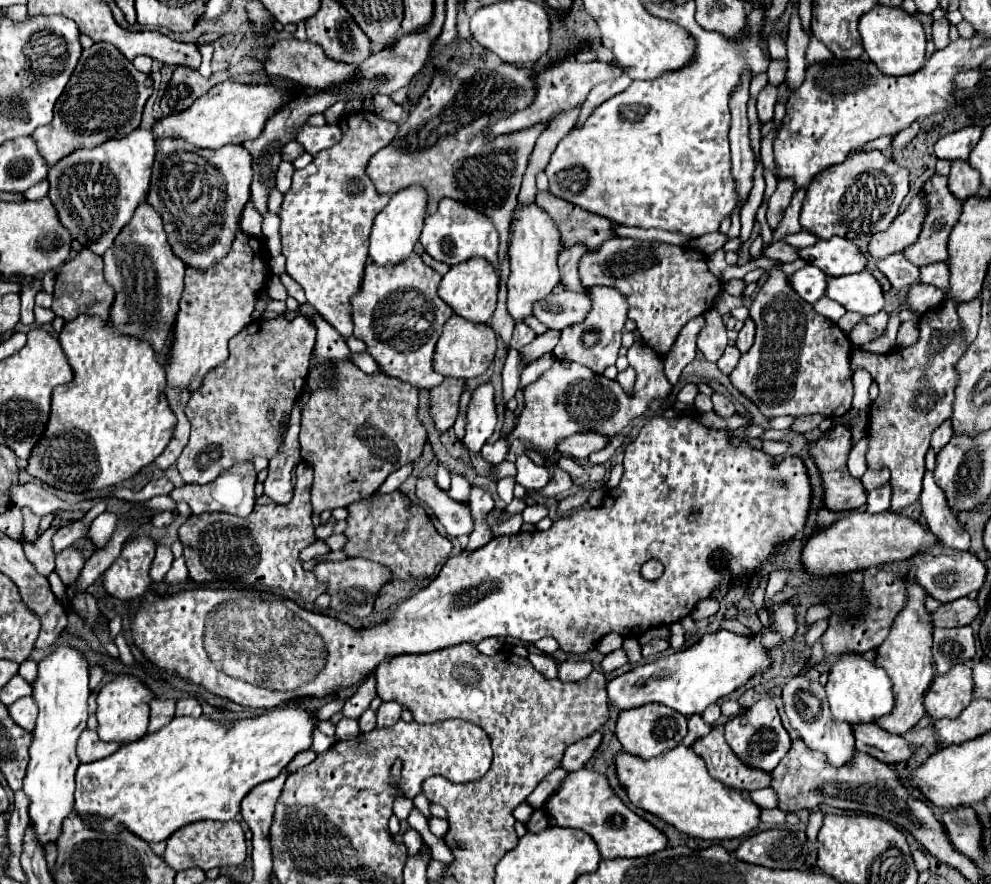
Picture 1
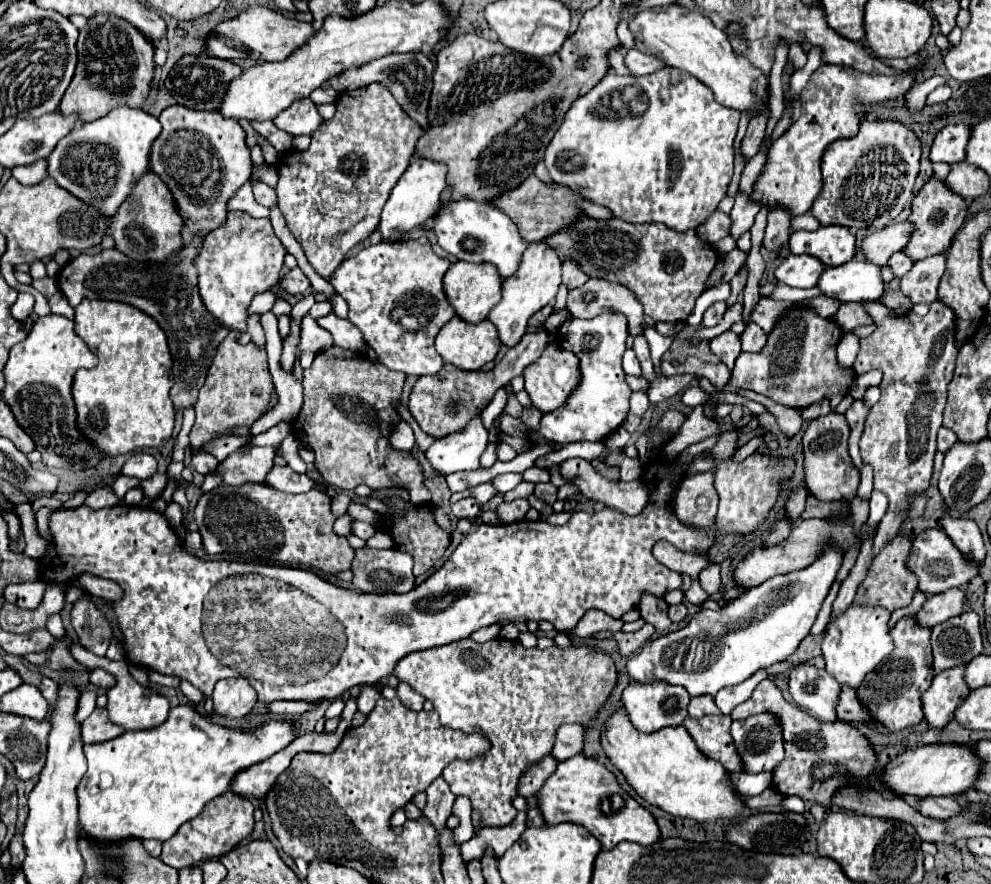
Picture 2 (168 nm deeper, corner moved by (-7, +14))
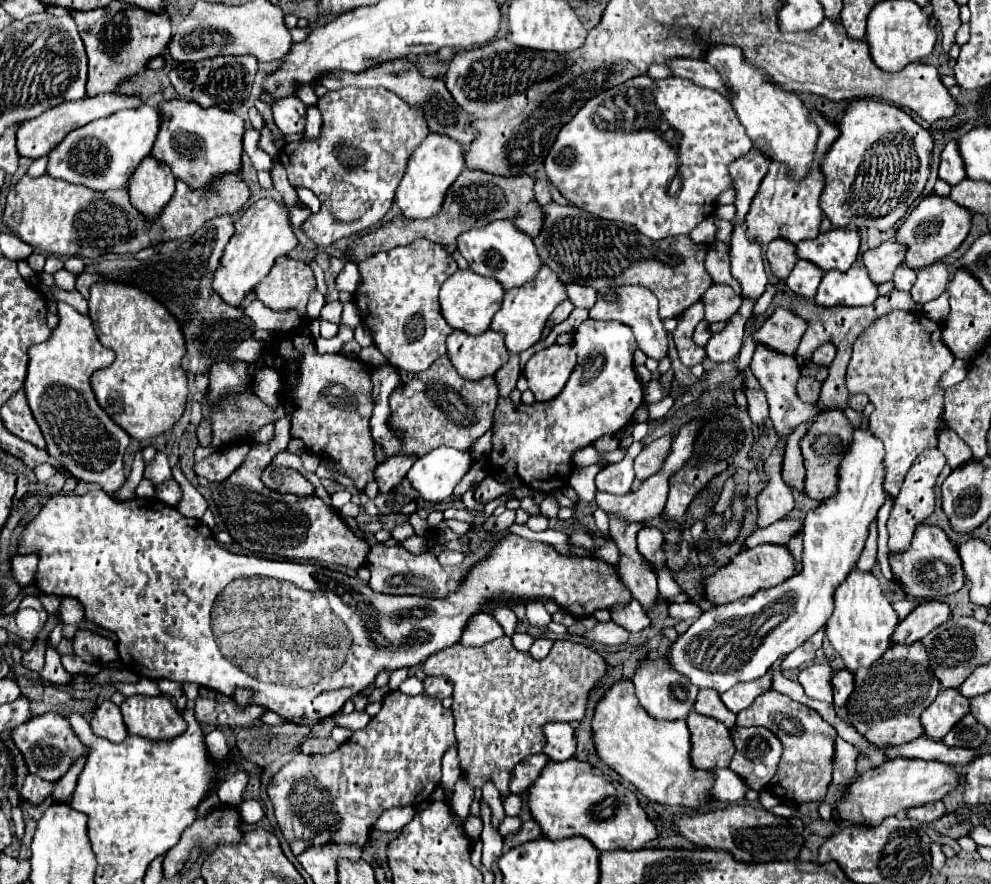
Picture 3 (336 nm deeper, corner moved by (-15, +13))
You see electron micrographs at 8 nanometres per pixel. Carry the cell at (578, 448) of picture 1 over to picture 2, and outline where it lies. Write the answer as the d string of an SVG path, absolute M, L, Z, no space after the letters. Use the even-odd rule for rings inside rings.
M601 313L593 319L567 319L559 327L561 347L573 351L581 361L581 385L571 393L567 403L555 413L545 413L541 419L541 435L557 443L573 441L603 441L615 431L629 413L631 389L625 383L621 357L625 353L627 319L619 313Z

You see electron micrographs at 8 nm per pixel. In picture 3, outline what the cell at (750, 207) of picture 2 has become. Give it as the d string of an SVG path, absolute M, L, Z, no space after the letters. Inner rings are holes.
M745 224L737 226L731 236L731 276L741 284L741 296L753 302L765 292L769 280L765 274L761 246L749 242L745 234Z

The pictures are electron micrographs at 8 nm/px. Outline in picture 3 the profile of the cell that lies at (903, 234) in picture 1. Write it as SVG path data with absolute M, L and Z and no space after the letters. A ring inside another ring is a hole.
M883 242L881 246L867 250L863 254L863 262L865 262L865 270L869 274L869 278L875 284L883 284L883 282L891 282L893 280L893 272L899 264L903 264L905 260L905 246L897 244L897 242Z

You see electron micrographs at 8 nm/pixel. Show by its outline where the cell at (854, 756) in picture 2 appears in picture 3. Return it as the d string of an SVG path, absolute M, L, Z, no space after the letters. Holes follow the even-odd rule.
M767 690L755 702L737 714L737 726L763 726L771 730L783 744L783 754L773 778L773 784L767 784L767 790L777 798L803 802L823 802L829 782L831 782L831 760L835 750L835 728L829 726L815 710L791 700L777 690Z

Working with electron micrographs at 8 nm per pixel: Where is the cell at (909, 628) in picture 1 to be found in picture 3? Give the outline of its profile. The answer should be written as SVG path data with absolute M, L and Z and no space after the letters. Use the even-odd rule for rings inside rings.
M915 642L911 646L895 644L873 668L859 668L855 672L855 690L847 700L847 722L867 738L873 746L899 746L923 734L919 716L937 698L939 680L929 668L925 646Z

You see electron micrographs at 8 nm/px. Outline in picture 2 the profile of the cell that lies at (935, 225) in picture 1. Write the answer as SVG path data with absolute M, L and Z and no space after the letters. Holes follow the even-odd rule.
M935 177L929 179L921 187L921 191L917 193L917 197L913 199L909 221L915 223L915 231L913 231L909 243L905 245L903 251L913 261L919 261L919 259L925 259L925 257L931 257L931 255L945 253L949 249L949 245L951 245L953 235L963 225L965 217L967 217L967 203L965 203L965 199L959 197L957 193L953 193L945 185L945 179L935 179Z

